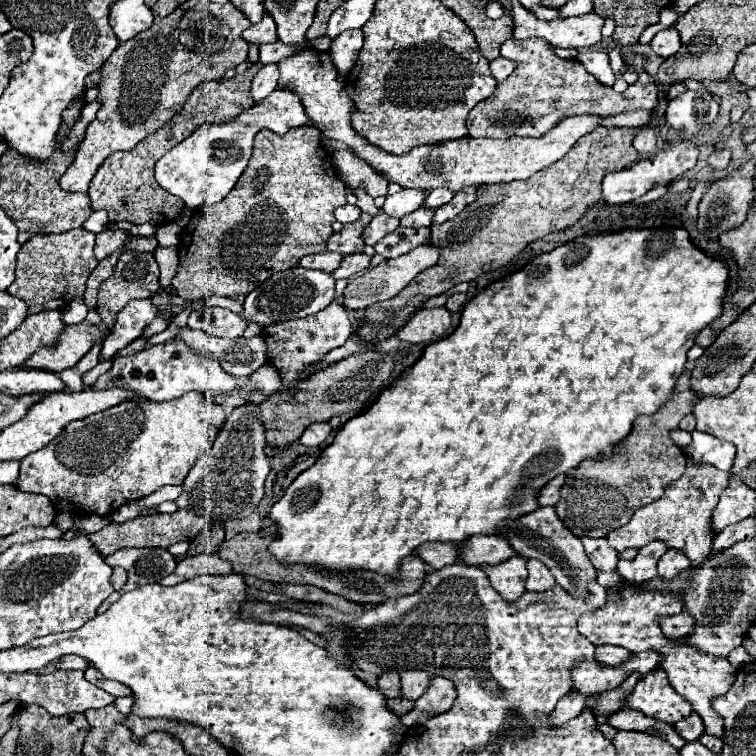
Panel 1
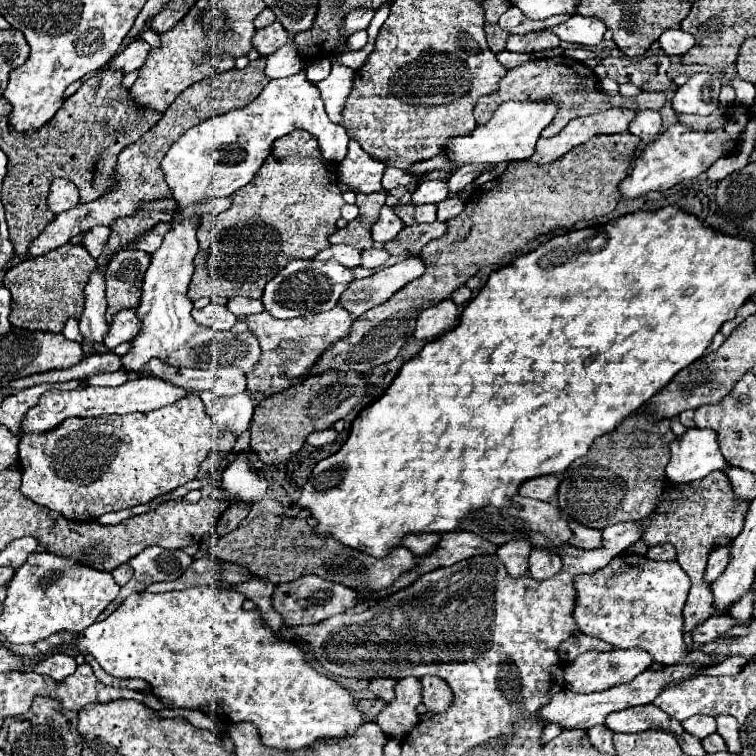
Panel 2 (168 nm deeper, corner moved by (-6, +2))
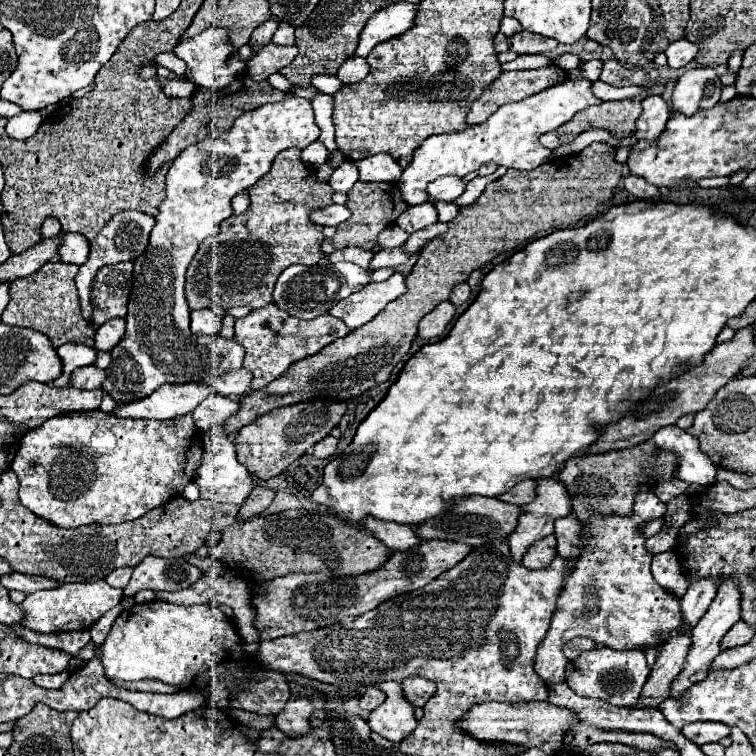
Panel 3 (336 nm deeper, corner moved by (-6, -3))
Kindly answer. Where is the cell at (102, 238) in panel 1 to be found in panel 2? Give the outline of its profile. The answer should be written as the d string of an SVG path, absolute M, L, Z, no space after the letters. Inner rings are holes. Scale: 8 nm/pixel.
M92 227L90 231L84 233L82 245L86 247L86 251L90 251L90 255L92 255L94 259L98 259L104 243L108 241L108 235L110 235L108 227Z

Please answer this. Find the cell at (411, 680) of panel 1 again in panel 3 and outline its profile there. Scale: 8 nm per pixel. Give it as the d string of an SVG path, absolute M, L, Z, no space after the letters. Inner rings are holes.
M380 682L376 688L384 690L386 700L380 708L370 712L368 726L382 738L400 744L418 724L414 718L414 706L404 700L398 682Z

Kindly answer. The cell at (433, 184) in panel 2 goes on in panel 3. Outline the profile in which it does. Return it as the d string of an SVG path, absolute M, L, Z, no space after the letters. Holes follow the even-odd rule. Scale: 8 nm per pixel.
M442 176L428 184L428 196L432 202L454 202L464 192L464 186L458 176Z

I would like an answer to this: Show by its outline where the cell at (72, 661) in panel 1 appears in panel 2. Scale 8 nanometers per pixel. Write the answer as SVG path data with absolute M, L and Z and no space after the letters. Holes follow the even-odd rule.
M56 653L56 655L48 655L46 661L42 661L34 671L40 675L48 675L60 683L62 679L66 679L68 675L72 675L76 671L76 661L70 655Z

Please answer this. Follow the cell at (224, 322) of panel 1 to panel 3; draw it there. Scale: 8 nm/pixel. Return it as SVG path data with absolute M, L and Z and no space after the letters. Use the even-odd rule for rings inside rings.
M194 310L190 330L198 336L202 336L202 334L220 334L222 318L216 316L212 310Z

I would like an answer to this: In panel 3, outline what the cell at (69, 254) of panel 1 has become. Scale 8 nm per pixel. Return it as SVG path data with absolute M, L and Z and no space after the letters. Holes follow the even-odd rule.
M46 262L40 270L26 278L16 278L10 282L10 302L2 314L4 324L34 328L50 338L50 342L58 348L66 342L84 342L94 336L94 328L86 324L80 314L78 290L74 284L74 276L80 266L62 264L62 262Z

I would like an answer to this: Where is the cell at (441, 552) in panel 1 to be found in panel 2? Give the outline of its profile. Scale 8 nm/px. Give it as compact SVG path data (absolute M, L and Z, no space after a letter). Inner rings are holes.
M416 533L416 535L406 535L402 539L402 545L410 551L414 551L416 557L422 557L422 555L428 555L432 551L432 547L438 545L438 535L436 533Z

